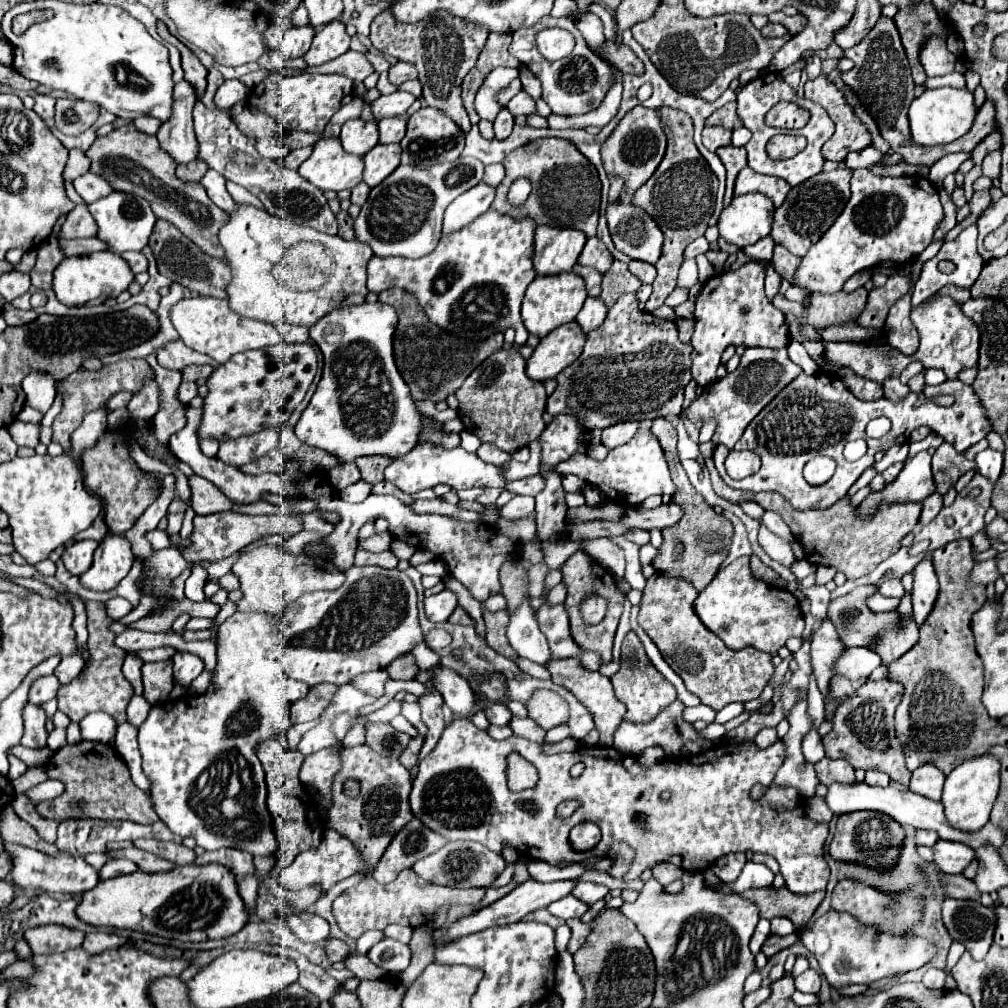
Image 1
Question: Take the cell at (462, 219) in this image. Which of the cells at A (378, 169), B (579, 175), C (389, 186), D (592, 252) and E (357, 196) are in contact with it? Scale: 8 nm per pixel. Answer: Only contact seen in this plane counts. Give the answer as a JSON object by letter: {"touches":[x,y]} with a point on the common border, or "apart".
{"A":"apart","B":{"touches":[494,197]},"C":{"touches":[453,200]},"D":"apart","E":"apart"}

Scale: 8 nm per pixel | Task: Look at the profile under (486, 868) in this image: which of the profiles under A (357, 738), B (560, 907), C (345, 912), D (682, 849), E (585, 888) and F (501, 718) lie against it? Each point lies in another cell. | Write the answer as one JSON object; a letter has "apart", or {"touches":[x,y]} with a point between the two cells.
{"A":"apart","B":"apart","C":{"touches":[444,885]},"D":{"touches":[476,842]},"E":"apart","F":"apart"}

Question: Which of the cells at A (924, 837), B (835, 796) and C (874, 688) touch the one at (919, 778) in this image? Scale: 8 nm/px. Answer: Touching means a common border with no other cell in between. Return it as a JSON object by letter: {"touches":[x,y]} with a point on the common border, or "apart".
{"A":"apart","B":{"touches":[924,796]},"C":{"touches":[910,778]}}

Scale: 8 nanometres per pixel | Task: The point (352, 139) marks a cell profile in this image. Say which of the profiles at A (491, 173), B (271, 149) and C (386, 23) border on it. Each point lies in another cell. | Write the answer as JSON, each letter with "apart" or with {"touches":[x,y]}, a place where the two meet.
{"A":"apart","B":"apart","C":"apart"}

